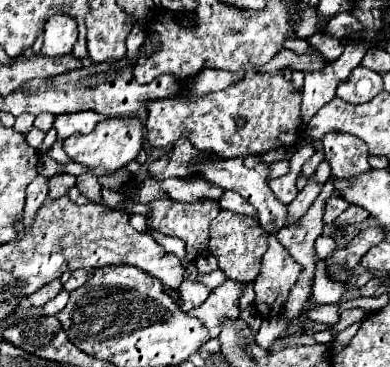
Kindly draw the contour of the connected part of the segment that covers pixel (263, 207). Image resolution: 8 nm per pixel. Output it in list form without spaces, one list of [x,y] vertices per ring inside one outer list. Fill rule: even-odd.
[[[193,158],[189,162],[189,170],[193,172],[195,178],[205,178],[207,182],[221,186],[223,190],[235,190],[239,192],[247,202],[251,202],[257,212],[259,212],[259,222],[265,230],[269,232],[277,232],[285,226],[285,204],[281,204],[279,200],[275,200],[271,188],[269,188],[269,164],[259,162],[255,168],[245,168],[243,166],[243,158],[233,158],[233,160],[221,160],[221,158]]]

